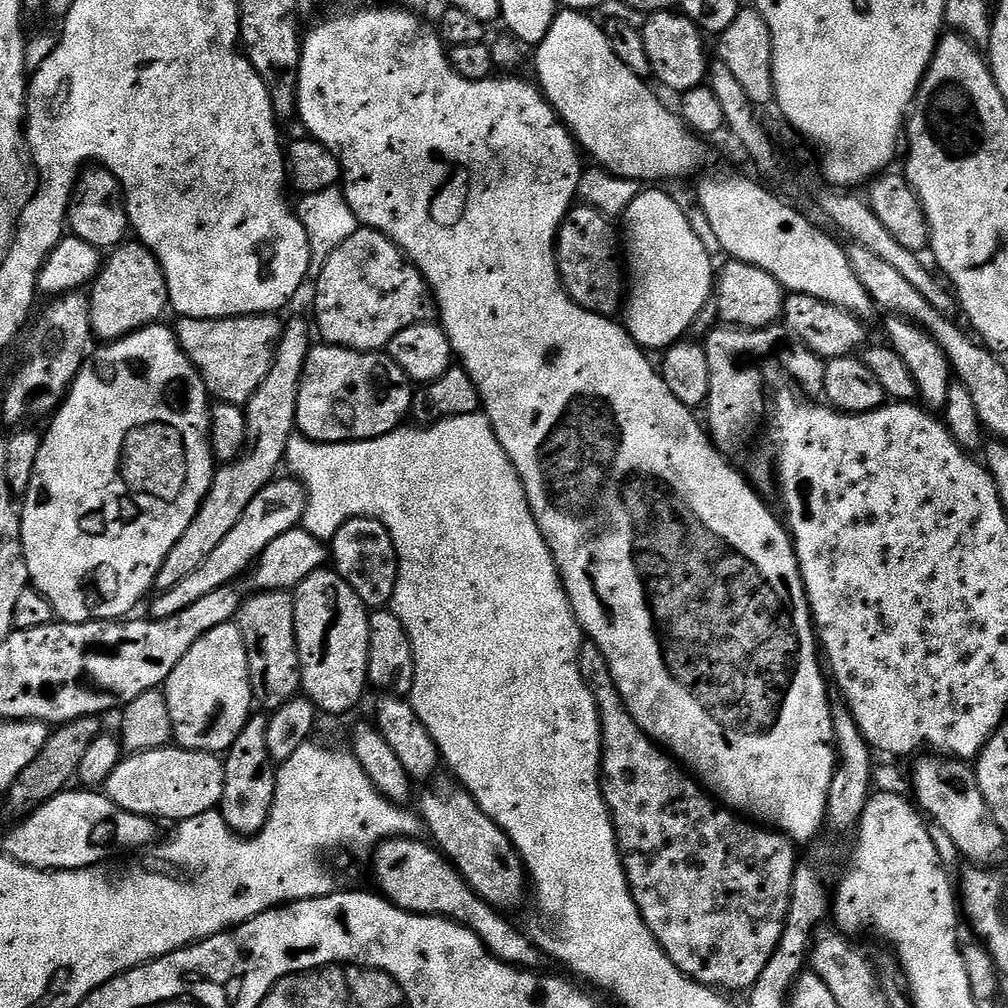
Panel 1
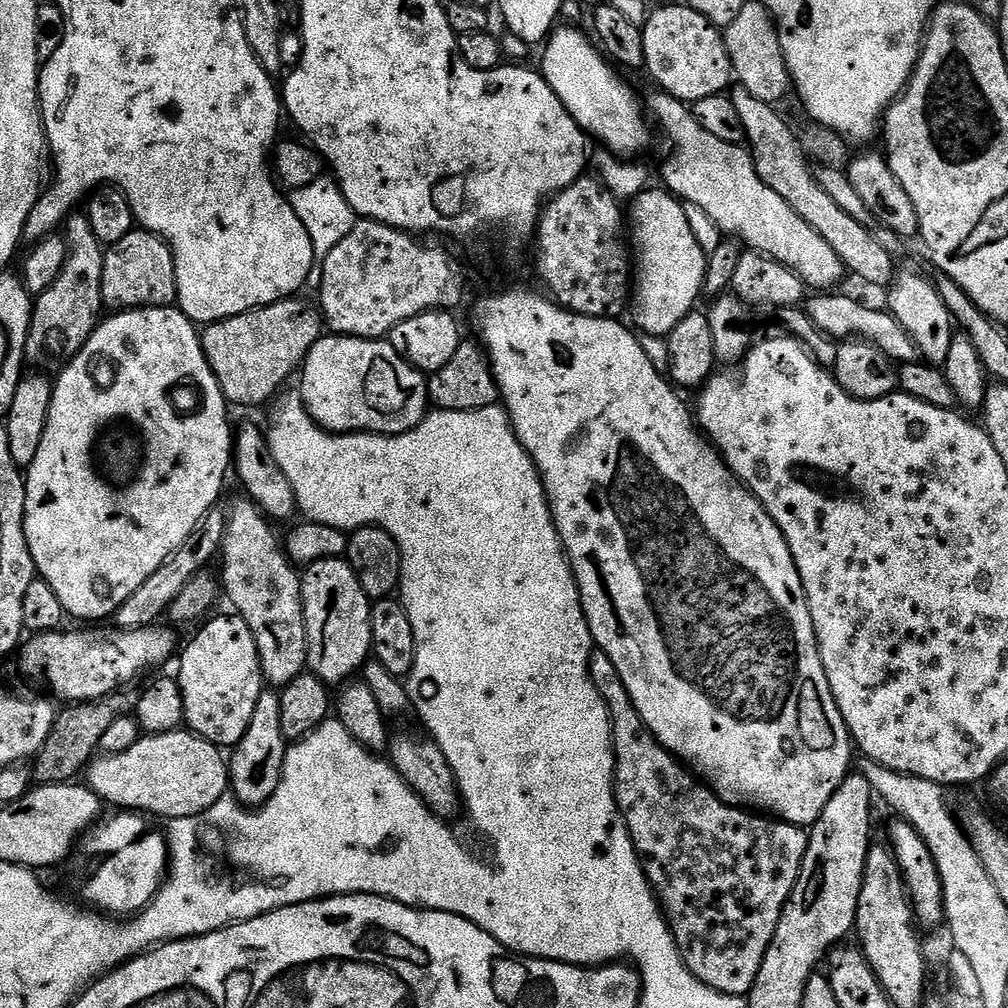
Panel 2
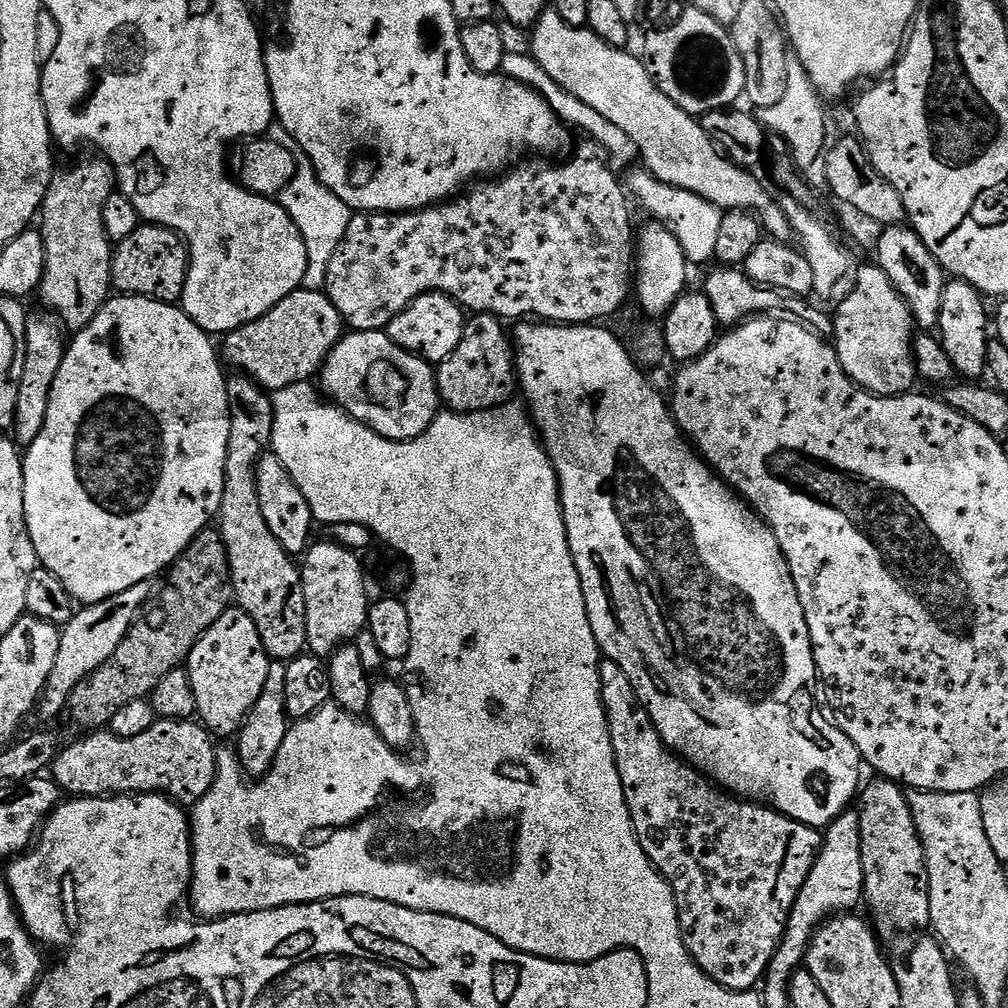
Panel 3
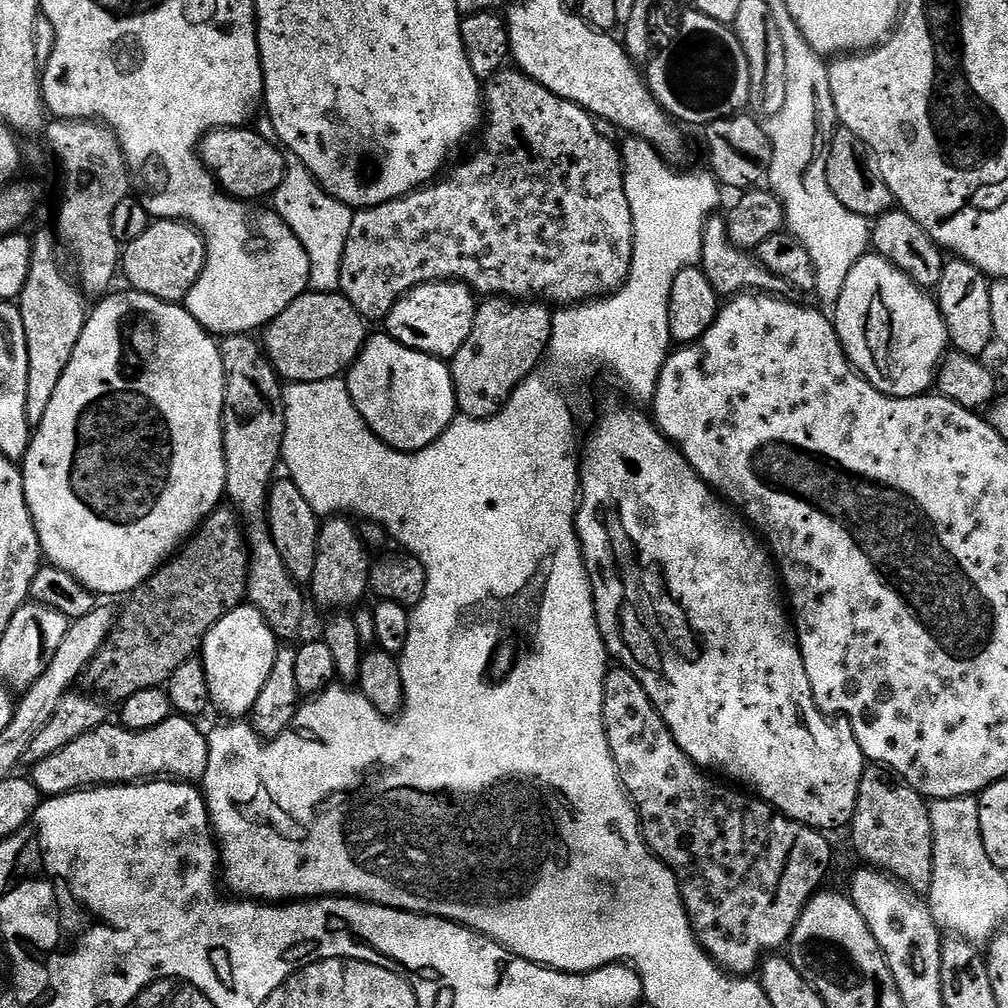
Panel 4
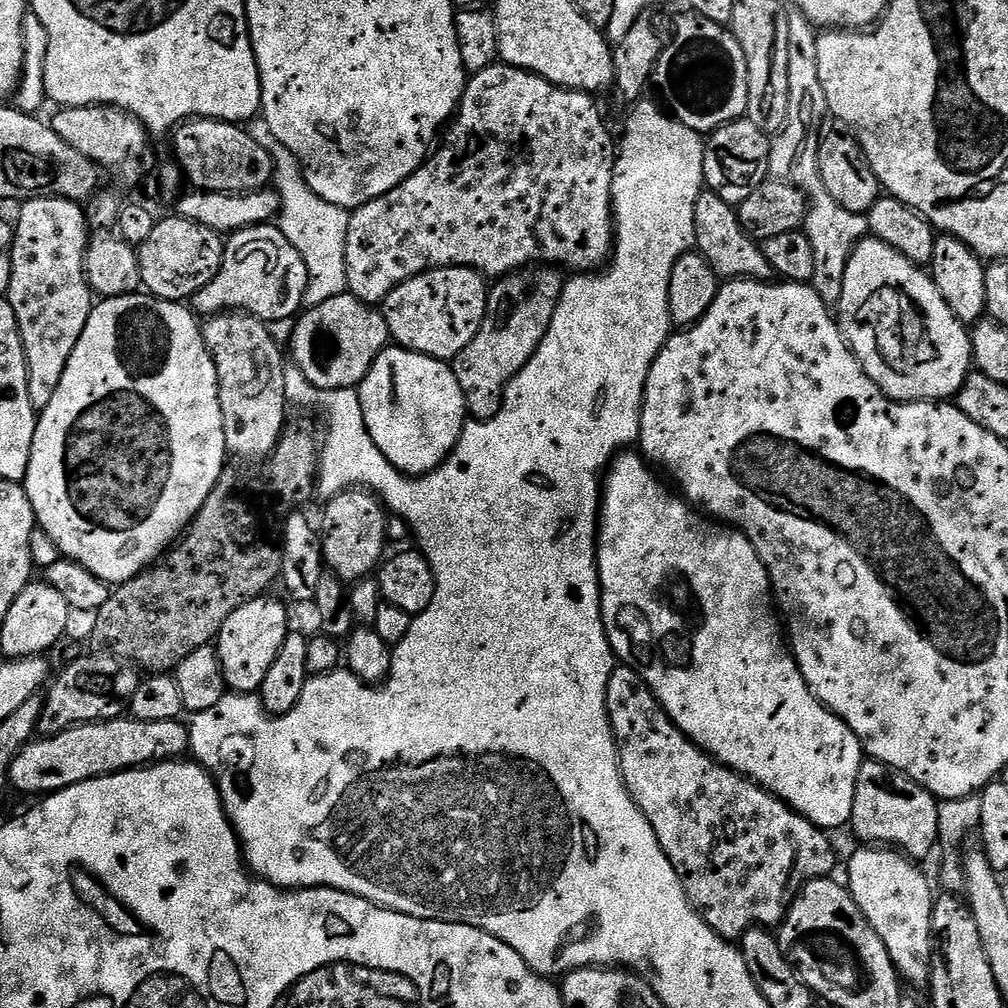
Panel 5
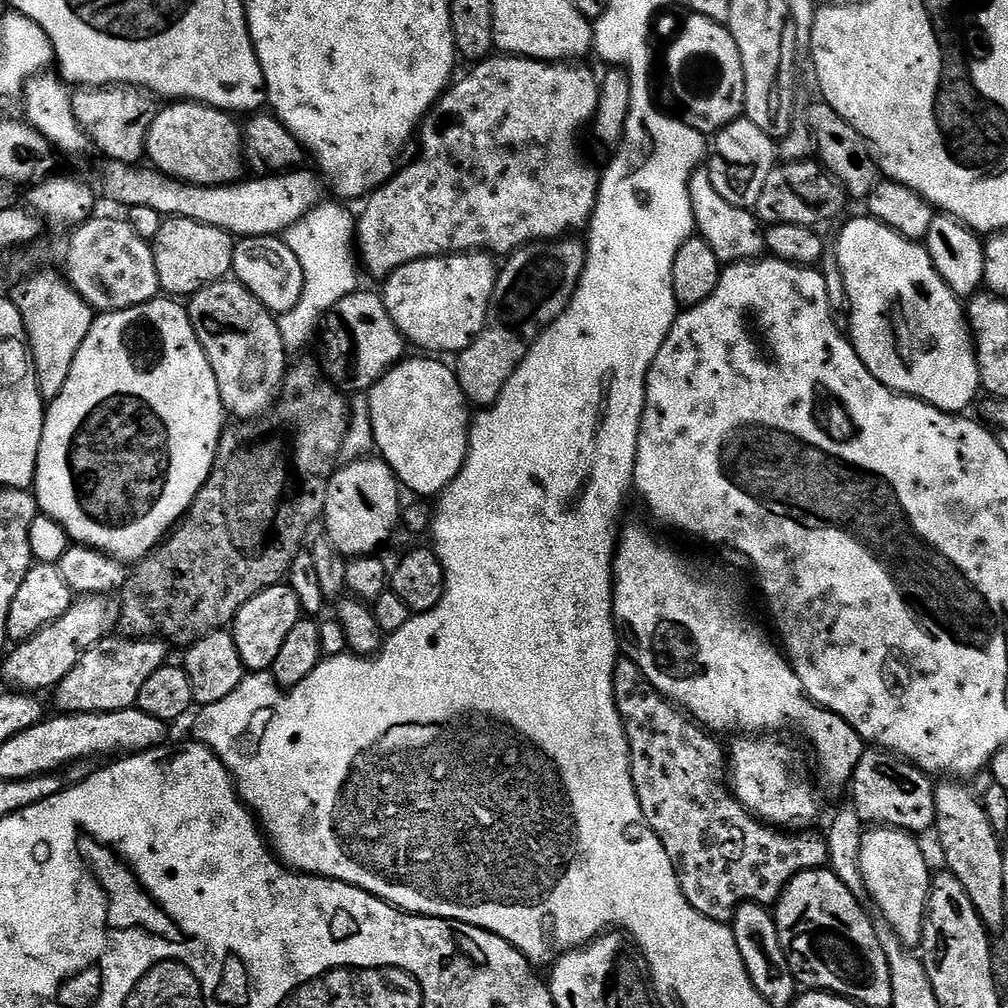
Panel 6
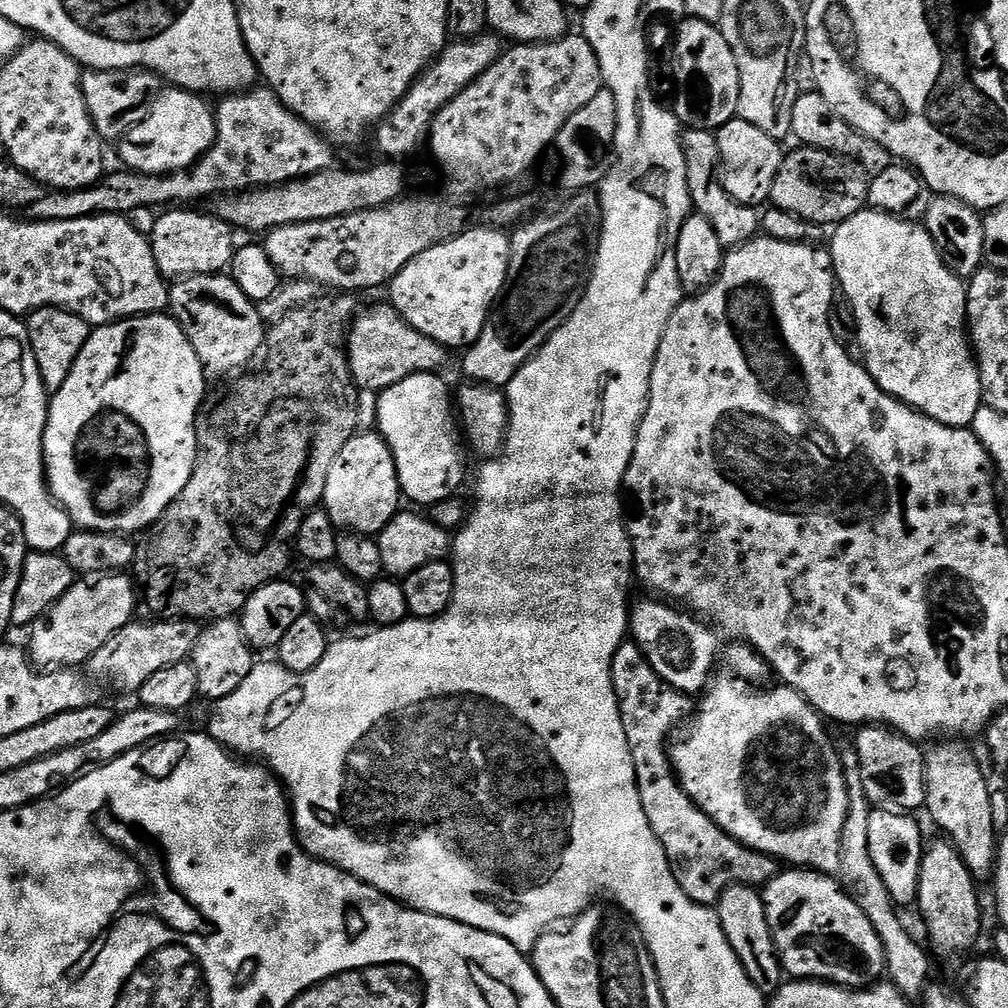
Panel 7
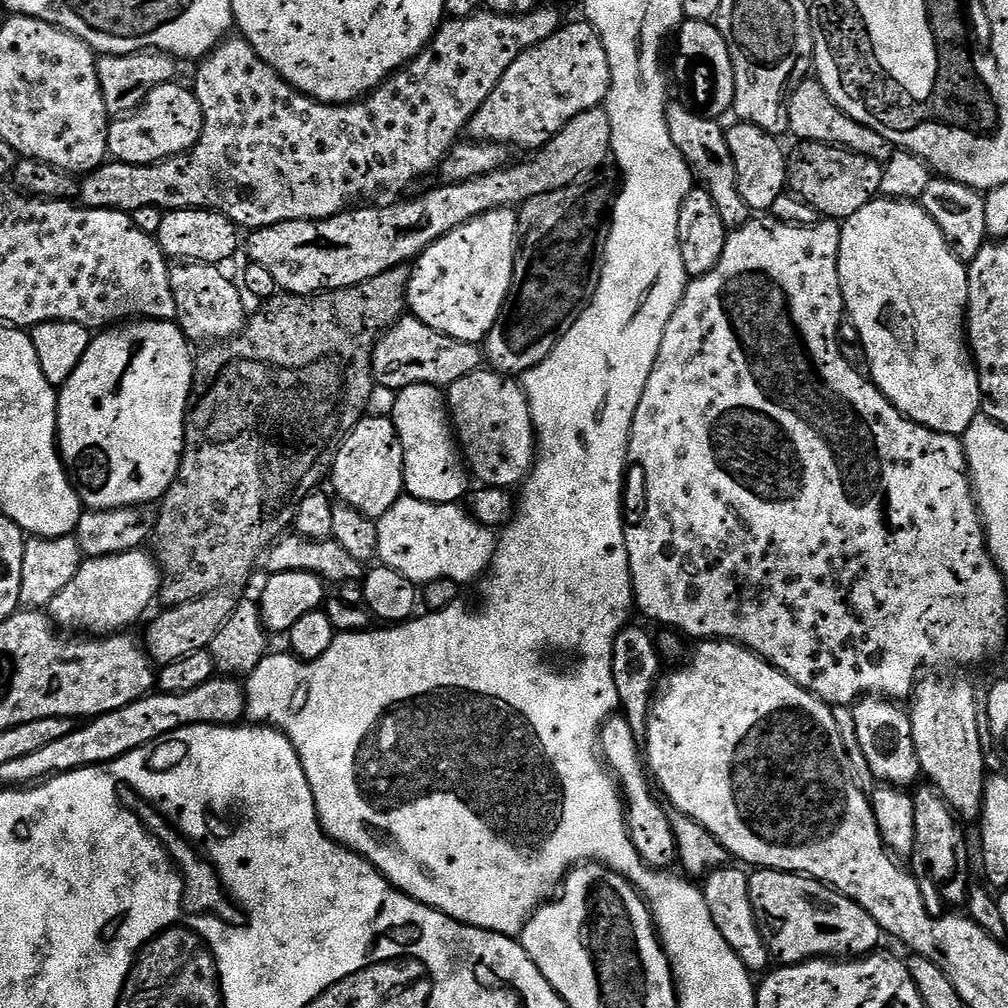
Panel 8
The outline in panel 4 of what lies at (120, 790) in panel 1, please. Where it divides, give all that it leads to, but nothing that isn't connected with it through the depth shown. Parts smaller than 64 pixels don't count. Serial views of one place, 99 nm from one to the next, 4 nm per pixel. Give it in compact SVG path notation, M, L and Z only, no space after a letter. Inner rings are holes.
M174 714L166 722L162 722L158 726L154 726L150 730L130 730L116 722L105 722L100 727L90 730L86 734L82 734L82 738L74 738L74 742L70 742L70 746L62 746L62 750L58 750L54 754L50 754L50 758L42 758L38 763L31 765L30 779L33 786L38 789L45 797L64 796L68 792L81 791L85 786L111 786L113 784L130 784L133 782L147 782L153 778L171 778L181 782L200 782L203 781L206 774L206 766L208 765L208 738L202 731L200 733L199 723L193 722L189 717Z

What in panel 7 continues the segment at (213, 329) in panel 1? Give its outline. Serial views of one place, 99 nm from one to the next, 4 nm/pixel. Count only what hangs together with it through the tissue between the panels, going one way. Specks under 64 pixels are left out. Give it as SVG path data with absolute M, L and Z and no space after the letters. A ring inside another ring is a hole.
M384 304L378 305L373 312L368 312L365 316L357 315L348 330L346 341L348 365L356 387L365 393L379 394L384 389L402 382L402 378L410 378L419 372L439 373L440 367L450 356L449 349L444 345L414 330L414 326L407 324L396 313L395 308Z

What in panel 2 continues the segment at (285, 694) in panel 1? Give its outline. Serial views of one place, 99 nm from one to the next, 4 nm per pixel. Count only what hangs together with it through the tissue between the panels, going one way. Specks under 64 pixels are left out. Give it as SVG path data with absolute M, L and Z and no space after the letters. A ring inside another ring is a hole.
M240 494L240 497L232 504L232 509L227 509L226 523L224 525L224 547L222 549L222 561L224 560L224 580L222 576L222 592L228 595L228 600L233 604L235 611L250 626L250 634L254 634L254 646L258 646L258 658L260 659L260 672L264 675L265 681L273 689L283 690L288 684L294 682L296 678L306 672L308 667L308 643L306 642L306 622L304 621L304 603L302 602L302 586L300 585L302 576L288 559L285 545L278 537L272 533L273 525L267 516L260 511L254 501L248 499L247 495Z

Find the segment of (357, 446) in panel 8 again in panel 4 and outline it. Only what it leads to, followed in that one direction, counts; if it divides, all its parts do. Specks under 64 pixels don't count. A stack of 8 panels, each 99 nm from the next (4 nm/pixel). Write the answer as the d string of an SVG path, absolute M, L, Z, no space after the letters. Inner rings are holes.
M328 518L320 525L320 541L316 551L310 596L328 610L344 610L347 604L361 603L369 591L370 552L360 539L360 529L348 518Z

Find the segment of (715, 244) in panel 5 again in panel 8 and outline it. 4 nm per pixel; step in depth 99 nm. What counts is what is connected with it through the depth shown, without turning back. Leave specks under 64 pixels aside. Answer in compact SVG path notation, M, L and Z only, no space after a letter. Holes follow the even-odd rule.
M683 102L668 104L668 129L674 146L682 154L688 168L697 181L707 188L710 198L714 198L714 206L718 206L718 214L729 230L741 228L750 219L750 209L740 193L738 174L734 166L734 158L730 154L730 146L725 129L720 120L707 120L705 116L694 114Z

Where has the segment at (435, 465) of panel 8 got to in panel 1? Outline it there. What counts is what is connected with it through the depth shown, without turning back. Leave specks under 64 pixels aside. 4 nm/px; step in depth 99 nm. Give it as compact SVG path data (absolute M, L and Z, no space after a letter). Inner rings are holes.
M314 346L308 352L304 376L300 380L296 427L299 435L317 444L349 444L351 440L373 440L396 431L409 419L413 395L412 381L392 361L392 357L383 351L355 352L349 348Z

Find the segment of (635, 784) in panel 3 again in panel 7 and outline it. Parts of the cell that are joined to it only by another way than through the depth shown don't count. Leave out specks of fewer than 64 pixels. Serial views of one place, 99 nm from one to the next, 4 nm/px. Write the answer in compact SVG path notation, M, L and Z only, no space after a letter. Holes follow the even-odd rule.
M631 638L625 639L614 654L612 681L614 694L618 698L618 710L622 714L622 726L626 730L626 742L634 758L634 774L638 794L642 798L642 810L646 810L650 830L654 830L658 842L662 842L662 850L666 850L666 858L678 886L686 890L695 904L715 906L720 903L720 895L730 886L769 884L778 875L777 861L752 851L726 834L685 794L684 787L676 779L668 735L688 715L688 719L693 715L693 697L679 692L670 686L670 682L663 680Z

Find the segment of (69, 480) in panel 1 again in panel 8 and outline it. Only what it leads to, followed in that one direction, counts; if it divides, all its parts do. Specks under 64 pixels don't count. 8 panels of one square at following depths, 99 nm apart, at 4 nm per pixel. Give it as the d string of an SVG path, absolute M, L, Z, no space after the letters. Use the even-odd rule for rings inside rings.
M133 320L121 322L99 334L93 335L86 354L82 354L82 362L78 362L78 370L70 374L70 378L58 392L56 405L56 439L60 449L60 458L68 469L68 479L80 495L81 505L93 512L102 510L118 510L130 506L155 505L164 499L168 487L176 481L176 475L180 469L180 456L184 453L184 416L188 412L188 398L192 395L192 365L194 352L190 347L190 341L184 335L179 324L166 320Z

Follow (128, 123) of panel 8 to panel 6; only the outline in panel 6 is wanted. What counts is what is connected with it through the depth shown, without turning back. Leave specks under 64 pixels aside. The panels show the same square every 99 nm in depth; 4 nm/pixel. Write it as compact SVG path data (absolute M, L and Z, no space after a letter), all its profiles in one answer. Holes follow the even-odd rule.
M172 102L167 106L157 111L148 131L146 160L151 167L183 184L198 186L235 184L245 175L242 128L229 113L195 102Z

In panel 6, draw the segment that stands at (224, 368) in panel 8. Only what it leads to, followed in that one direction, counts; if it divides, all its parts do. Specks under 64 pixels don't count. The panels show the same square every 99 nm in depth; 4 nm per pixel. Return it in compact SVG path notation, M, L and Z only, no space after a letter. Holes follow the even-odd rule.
M300 358L287 369L284 377L284 387L276 401L267 413L255 420L236 422L225 427L220 434L220 445L216 451L216 461L212 467L210 478L202 486L202 490L194 498L183 520L129 571L128 580L118 593L118 632L124 638L156 638L163 637L169 645L187 646L206 638L206 634L227 629L232 619L262 590L281 583L287 577L294 558L304 547L304 535L308 532L308 524L321 519L326 506L326 494L330 486L330 478L338 467L344 450L344 439L348 433L350 419L350 400L341 389L337 388L327 376L324 375L321 365L307 358Z

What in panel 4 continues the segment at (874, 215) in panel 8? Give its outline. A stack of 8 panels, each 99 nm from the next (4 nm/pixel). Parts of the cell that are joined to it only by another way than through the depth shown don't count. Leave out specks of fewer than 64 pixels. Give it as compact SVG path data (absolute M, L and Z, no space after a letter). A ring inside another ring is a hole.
M867 254L858 261L850 274L846 277L846 284L842 287L841 297L838 298L834 307L834 323L836 325L836 337L840 340L841 346L844 347L844 355L848 357L848 363L864 377L868 383L876 387L876 391L881 392L884 396L896 396L897 398L910 398L911 396L925 395L935 385L936 373L940 371L940 365L950 348L948 339L948 327L944 321L944 315L940 313L940 306L935 299L925 289L919 288L910 277L902 270L898 270L892 265L890 260L885 256Z

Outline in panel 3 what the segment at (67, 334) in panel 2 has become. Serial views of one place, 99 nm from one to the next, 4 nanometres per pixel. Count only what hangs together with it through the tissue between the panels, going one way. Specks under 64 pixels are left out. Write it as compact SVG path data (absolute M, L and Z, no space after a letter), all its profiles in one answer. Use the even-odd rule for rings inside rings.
M95 159L80 160L77 164L70 165L69 168L61 167L53 175L42 209L44 225L39 225L38 228L40 237L44 239L46 246L46 270L44 281L41 282L38 289L38 296L44 299L43 307L51 310L56 319L72 334L90 326L90 322L94 322L94 318L100 313L102 306L108 303L114 292L112 286L114 245L102 226L102 209L106 206L106 198L110 198L117 187L116 170L107 160Z

